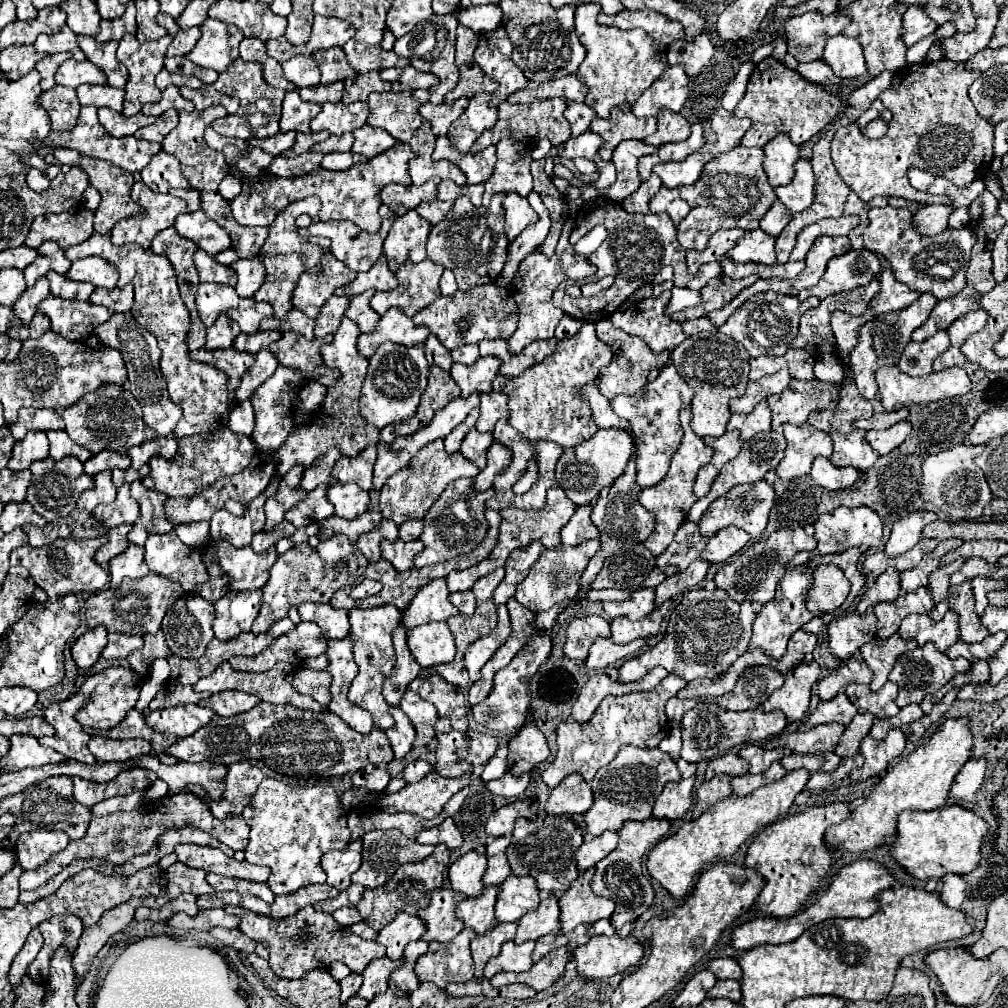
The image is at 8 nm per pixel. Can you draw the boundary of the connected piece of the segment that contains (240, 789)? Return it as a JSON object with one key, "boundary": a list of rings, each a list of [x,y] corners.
{"boundary":[[[235,762],[235,764],[227,766],[225,790],[223,790],[221,800],[211,800],[209,794],[197,784],[189,784],[185,788],[185,792],[191,792],[191,794],[199,796],[201,800],[205,800],[205,804],[209,806],[209,810],[213,812],[215,818],[227,820],[227,818],[239,816],[243,812],[243,808],[253,798],[253,792],[257,790],[257,784],[261,780],[263,780],[263,774],[255,764]]]}

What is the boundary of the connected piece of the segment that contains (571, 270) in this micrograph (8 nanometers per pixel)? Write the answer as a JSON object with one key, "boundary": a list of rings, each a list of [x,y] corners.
{"boundary":[[[569,218],[563,226],[559,244],[557,244],[557,252],[553,258],[541,256],[541,252],[531,252],[519,266],[519,272],[515,276],[515,280],[511,282],[511,294],[513,300],[519,306],[519,326],[515,330],[515,334],[509,338],[509,352],[519,354],[527,344],[531,344],[533,340],[549,340],[553,338],[553,332],[559,324],[559,320],[563,318],[563,310],[555,308],[551,302],[551,294],[557,290],[557,286],[565,280],[579,280],[579,278],[587,278],[595,274],[593,264],[589,264],[589,260],[581,254],[577,254],[573,250],[573,246],[569,244],[569,232],[573,230],[573,220]]]}

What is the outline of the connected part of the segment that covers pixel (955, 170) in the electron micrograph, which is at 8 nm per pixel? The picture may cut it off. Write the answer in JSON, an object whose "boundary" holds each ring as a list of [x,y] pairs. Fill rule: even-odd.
{"boundary":[[[942,59],[939,62],[923,62],[923,64],[907,64],[897,74],[893,74],[891,86],[879,94],[879,100],[891,110],[893,118],[887,122],[887,134],[877,140],[869,140],[860,132],[856,123],[841,126],[839,132],[833,136],[831,142],[831,158],[835,164],[835,170],[839,172],[841,180],[863,200],[869,202],[875,196],[897,196],[905,200],[913,200],[919,204],[945,204],[945,196],[933,196],[925,192],[917,192],[907,178],[907,170],[913,164],[923,164],[923,170],[929,170],[933,174],[939,174],[947,180],[951,180],[957,186],[971,184],[973,180],[981,178],[991,170],[993,160],[993,126],[977,114],[973,108],[967,90],[981,76],[979,70],[967,70],[963,62],[951,62]]]}

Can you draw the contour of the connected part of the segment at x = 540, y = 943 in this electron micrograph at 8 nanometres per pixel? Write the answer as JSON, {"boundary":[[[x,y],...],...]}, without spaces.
{"boundary":[[[549,934],[549,936],[541,936],[537,942],[535,942],[535,950],[533,950],[533,960],[541,960],[547,952],[551,952],[555,948],[555,936]]]}

